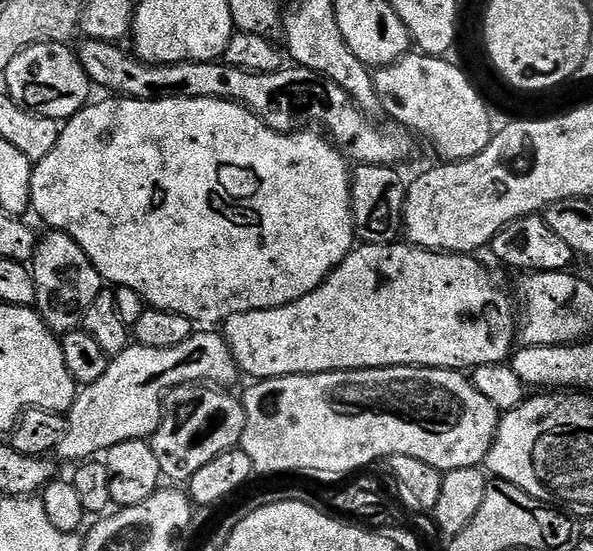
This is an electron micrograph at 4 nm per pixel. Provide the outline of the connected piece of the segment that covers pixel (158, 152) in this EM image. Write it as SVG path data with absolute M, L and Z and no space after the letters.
M108 96L105 102L93 101L63 123L54 152L32 168L31 209L48 225L47 229L70 236L90 256L105 283L113 287L134 288L149 307L186 316L193 324L222 324L238 312L278 308L302 300L318 288L346 260L358 239L352 219L352 170L345 158L323 133L305 128L295 134L270 129L264 121L239 106L217 98L171 98L147 102L137 98Z

